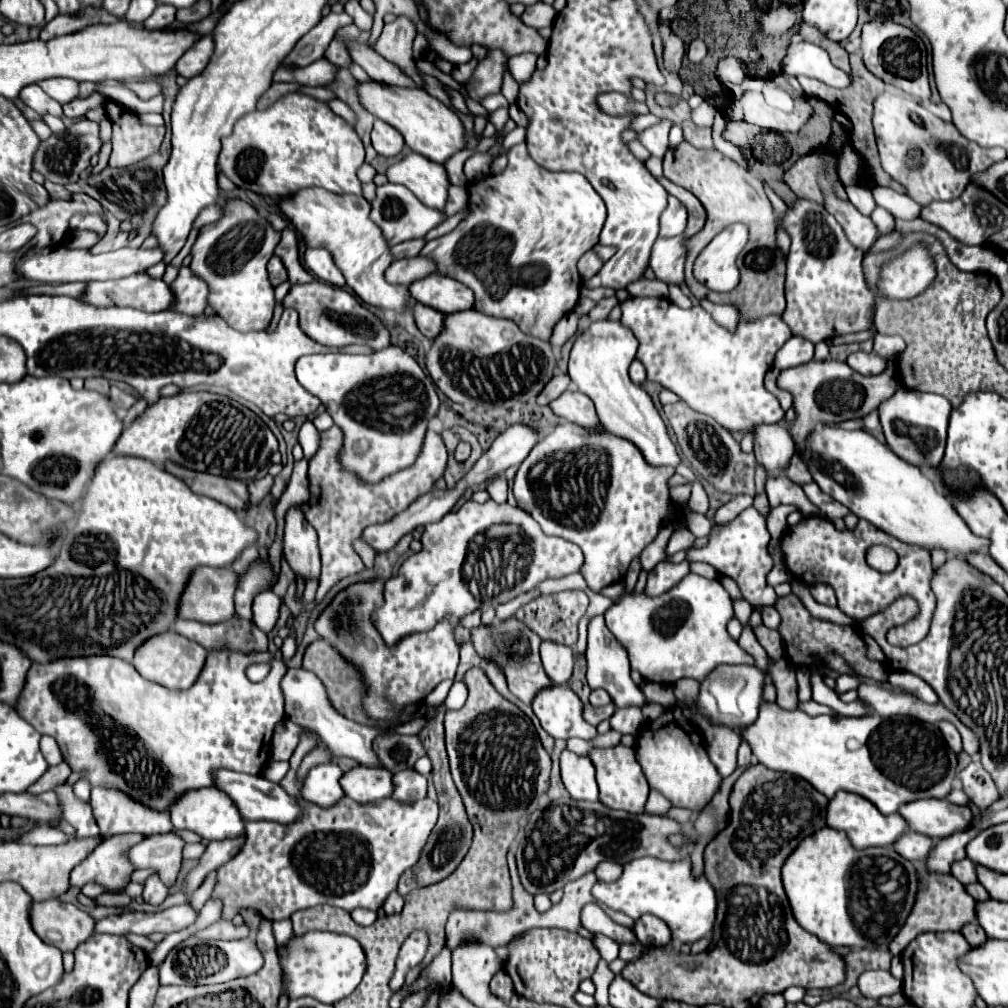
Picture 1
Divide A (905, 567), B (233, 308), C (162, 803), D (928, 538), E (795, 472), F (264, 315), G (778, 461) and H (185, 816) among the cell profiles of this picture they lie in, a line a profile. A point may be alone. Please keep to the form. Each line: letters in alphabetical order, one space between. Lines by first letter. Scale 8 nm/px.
A
B F
C
D
E
G
H

